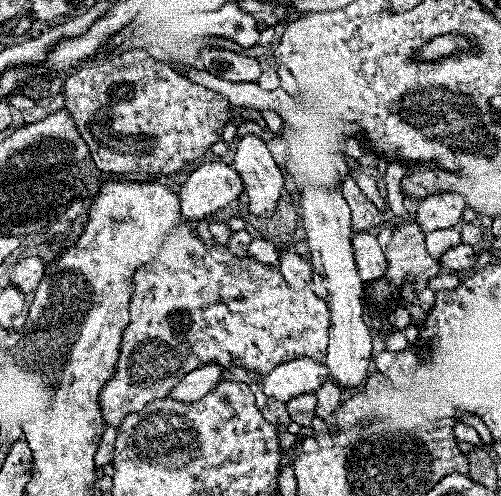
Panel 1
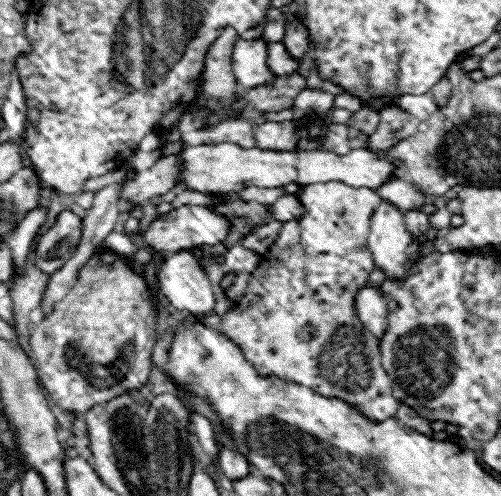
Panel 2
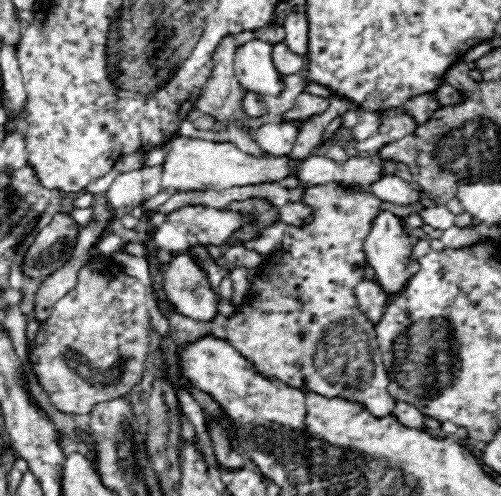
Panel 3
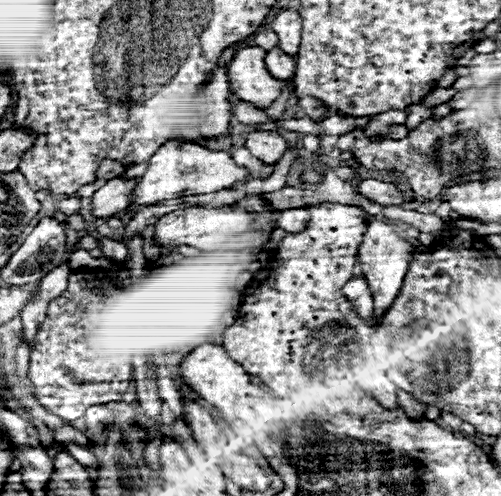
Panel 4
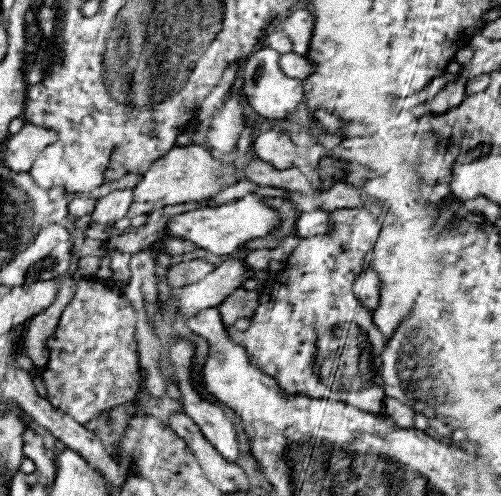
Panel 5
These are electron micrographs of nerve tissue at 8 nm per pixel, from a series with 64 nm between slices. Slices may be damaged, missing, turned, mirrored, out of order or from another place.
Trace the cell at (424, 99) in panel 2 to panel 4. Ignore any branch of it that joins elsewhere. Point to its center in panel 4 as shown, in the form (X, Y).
(416, 114)

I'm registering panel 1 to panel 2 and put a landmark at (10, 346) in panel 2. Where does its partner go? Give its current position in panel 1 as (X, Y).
(112, 28)

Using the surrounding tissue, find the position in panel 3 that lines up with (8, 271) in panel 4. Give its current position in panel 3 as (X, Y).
(17, 266)

